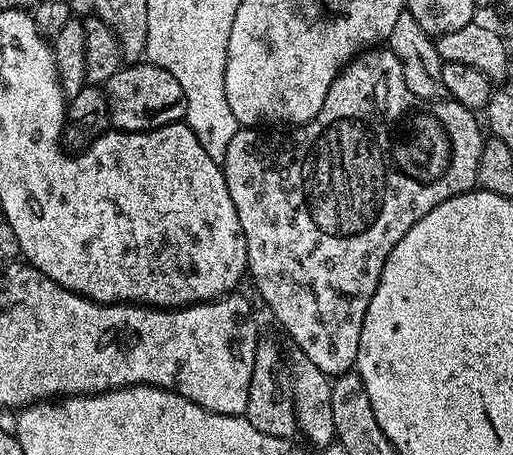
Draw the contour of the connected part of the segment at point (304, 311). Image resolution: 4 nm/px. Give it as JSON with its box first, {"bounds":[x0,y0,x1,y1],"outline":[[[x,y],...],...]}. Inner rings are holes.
{"bounds":[222,46,486,378],"outline":[[[386,46],[377,47],[375,50],[360,53],[355,60],[349,60],[344,65],[343,70],[334,78],[334,82],[330,86],[330,94],[326,94],[326,102],[322,102],[322,110],[318,110],[318,114],[310,122],[293,127],[285,136],[271,136],[271,131],[261,130],[259,127],[242,128],[237,127],[234,138],[230,138],[230,147],[226,149],[226,158],[222,161],[224,169],[224,177],[226,178],[226,186],[230,190],[230,199],[234,202],[234,210],[238,210],[238,222],[242,222],[242,234],[246,238],[246,250],[248,251],[248,271],[247,275],[252,276],[252,280],[256,283],[256,292],[264,299],[266,307],[272,311],[272,316],[288,331],[288,336],[293,340],[295,351],[306,354],[306,358],[310,358],[310,362],[314,362],[314,366],[318,366],[318,370],[322,370],[322,374],[326,374],[330,378],[340,376],[344,372],[351,372],[355,369],[356,359],[358,358],[358,342],[360,335],[364,329],[364,319],[366,318],[366,310],[372,305],[374,298],[374,290],[380,288],[380,279],[382,278],[382,266],[388,264],[390,258],[390,250],[394,250],[398,246],[398,242],[402,242],[406,238],[406,234],[411,232],[415,224],[419,224],[422,218],[426,218],[430,214],[430,210],[434,210],[436,206],[442,206],[442,202],[446,202],[446,198],[460,197],[464,192],[473,191],[477,187],[478,181],[478,158],[482,154],[482,146],[484,145],[486,136],[482,131],[482,124],[479,119],[466,107],[459,104],[458,101],[445,98],[442,100],[420,100],[414,94],[410,94],[410,90],[406,87],[406,78],[402,78],[402,62],[398,62],[398,58]]]}

